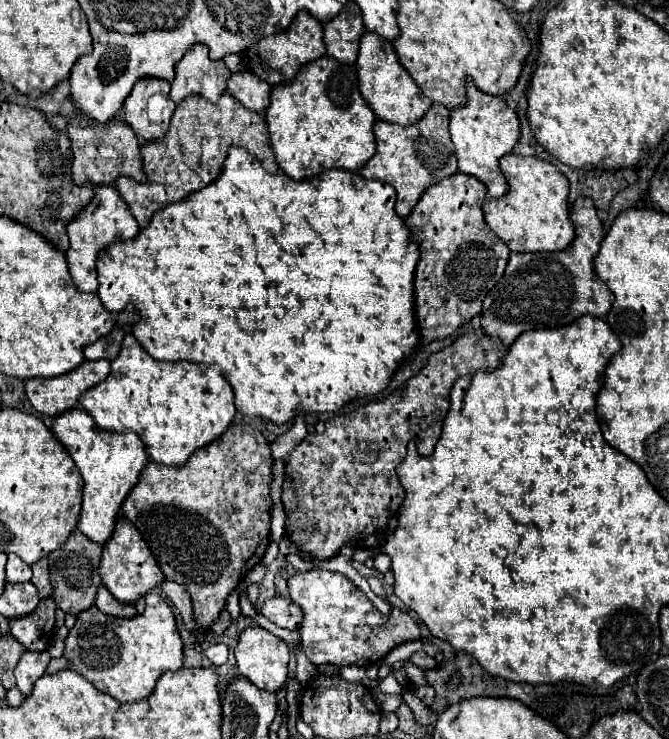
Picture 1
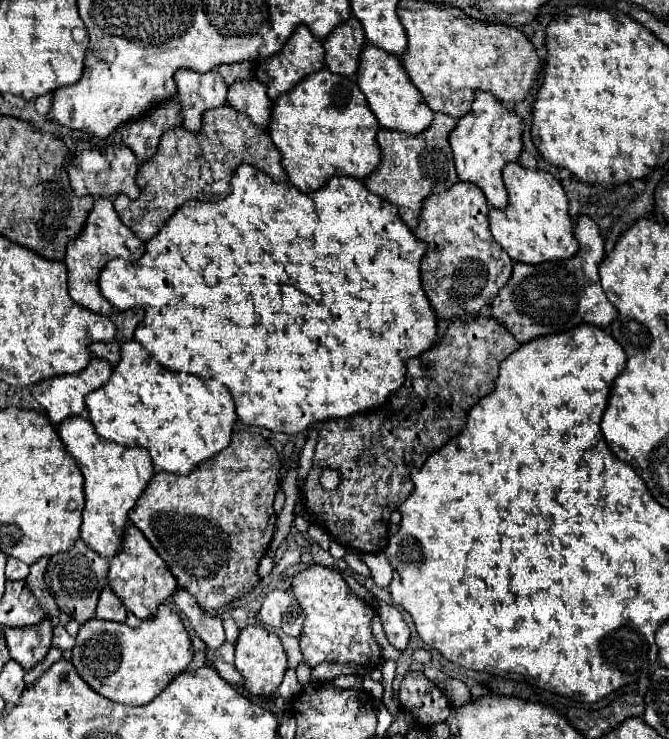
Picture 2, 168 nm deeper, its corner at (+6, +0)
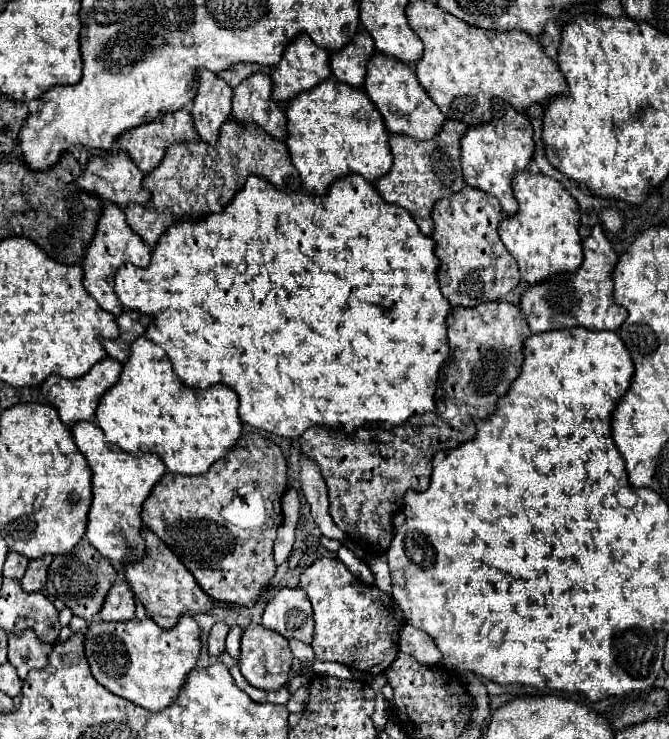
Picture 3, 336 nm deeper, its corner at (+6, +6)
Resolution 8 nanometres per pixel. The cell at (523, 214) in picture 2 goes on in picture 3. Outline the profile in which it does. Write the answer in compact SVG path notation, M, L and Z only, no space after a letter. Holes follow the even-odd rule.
M520 172L514 178L514 196L518 200L518 212L506 216L500 222L500 238L506 250L518 262L522 282L538 284L560 272L572 272L582 264L582 244L578 236L580 210L570 192L550 176Z

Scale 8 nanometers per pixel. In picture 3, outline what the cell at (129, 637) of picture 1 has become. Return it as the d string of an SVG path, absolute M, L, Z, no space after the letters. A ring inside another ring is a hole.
M182 616L172 630L164 630L152 618L130 622L96 622L86 634L86 656L92 676L112 694L122 696L150 712L170 706L188 672L200 656L200 630L192 616Z

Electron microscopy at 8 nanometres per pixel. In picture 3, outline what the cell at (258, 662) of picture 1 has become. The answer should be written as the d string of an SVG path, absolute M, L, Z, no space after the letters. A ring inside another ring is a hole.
M250 624L242 634L240 646L240 672L242 676L260 690L280 690L288 682L288 672L292 668L292 652L288 648L288 640L272 630L266 630L260 624Z

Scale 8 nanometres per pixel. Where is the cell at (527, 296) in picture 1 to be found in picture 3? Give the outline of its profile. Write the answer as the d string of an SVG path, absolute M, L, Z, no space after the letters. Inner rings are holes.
M594 226L590 230L590 236L582 242L584 246L584 262L582 266L572 274L556 274L554 278L528 286L522 294L520 308L528 318L530 330L536 332L548 332L556 328L588 328L588 330L618 330L622 322L626 320L626 310L618 306L612 298L614 282L612 272L618 264L618 256L612 250L608 238L604 236L604 230L600 226Z

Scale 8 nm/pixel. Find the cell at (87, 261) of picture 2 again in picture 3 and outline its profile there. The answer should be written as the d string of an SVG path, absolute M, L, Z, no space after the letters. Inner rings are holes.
M106 204L102 218L98 220L98 230L94 240L90 242L88 250L86 250L86 258L82 262L82 270L84 270L84 288L88 290L88 294L100 304L100 308L104 308L106 312L120 316L124 312L124 308L120 306L116 294L114 294L114 274L118 270L118 266L122 262L130 262L138 268L146 268L150 264L150 246L146 246L142 242L142 238L126 224L126 216L122 212L120 206L114 204Z

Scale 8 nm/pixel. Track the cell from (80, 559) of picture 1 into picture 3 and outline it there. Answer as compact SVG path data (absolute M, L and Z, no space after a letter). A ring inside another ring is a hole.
M86 538L78 542L78 546L64 556L54 556L50 570L48 570L48 584L52 588L46 588L46 594L62 600L62 598L106 598L108 590L112 588L116 580L116 570L106 558L102 558Z

